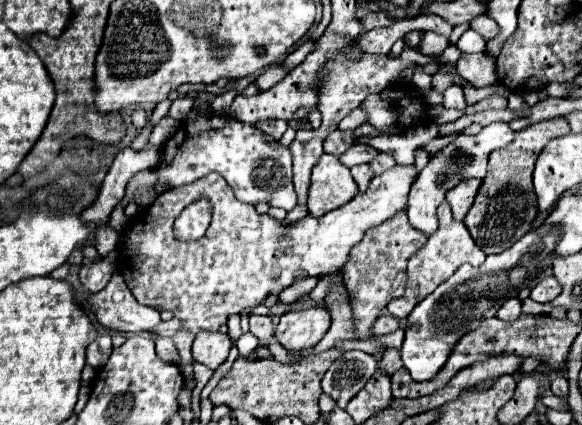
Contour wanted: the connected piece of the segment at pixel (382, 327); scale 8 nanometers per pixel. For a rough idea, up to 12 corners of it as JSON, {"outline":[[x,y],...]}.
{"outline":[[379,316],[371,328],[375,336],[399,328],[393,316]]}

